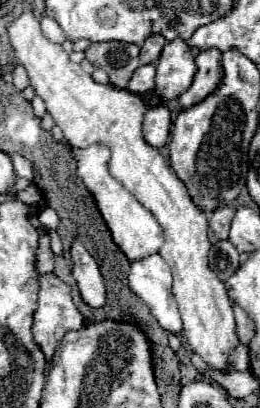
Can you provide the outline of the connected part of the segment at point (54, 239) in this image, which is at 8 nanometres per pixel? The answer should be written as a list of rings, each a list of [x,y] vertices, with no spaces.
[[[39,227],[39,231],[41,231],[43,235],[47,235],[47,237],[49,237],[49,241],[51,241],[51,251],[53,251],[53,253],[61,253],[61,251],[63,251],[63,247],[61,247],[61,239],[59,239],[59,235],[57,235],[57,231],[55,231],[55,229]]]

